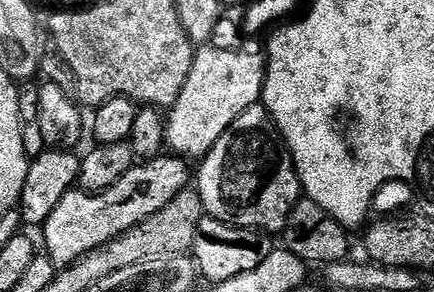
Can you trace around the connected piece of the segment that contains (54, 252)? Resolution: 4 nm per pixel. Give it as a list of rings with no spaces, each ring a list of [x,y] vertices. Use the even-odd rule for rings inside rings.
[[[160,156],[132,166],[117,184],[99,194],[92,194],[82,188],[69,191],[57,204],[53,216],[41,227],[45,252],[53,260],[57,268],[73,264],[85,252],[93,252],[93,248],[109,244],[109,240],[119,238],[129,228],[144,222],[153,212],[161,212],[169,200],[173,200],[183,190],[188,189],[193,178],[193,170],[179,156]]]

